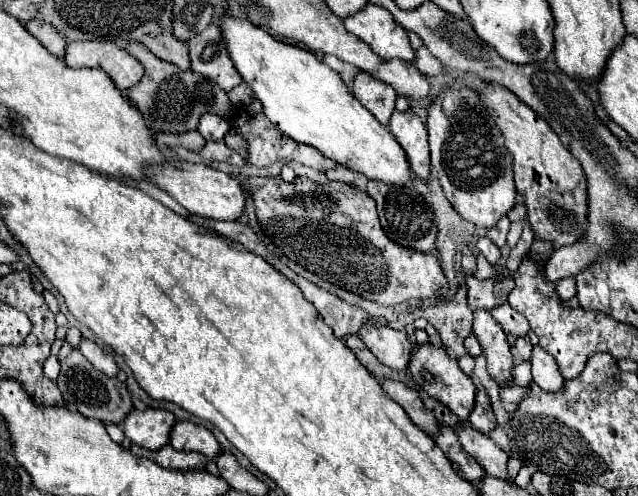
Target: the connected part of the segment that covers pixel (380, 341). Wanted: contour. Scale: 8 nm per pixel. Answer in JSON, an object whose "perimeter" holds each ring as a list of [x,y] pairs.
{"perimeter":[[[364,323],[356,335],[362,339],[362,343],[378,357],[380,363],[384,363],[390,369],[406,369],[412,343],[408,341],[408,333],[404,329],[396,329],[390,323]]]}

